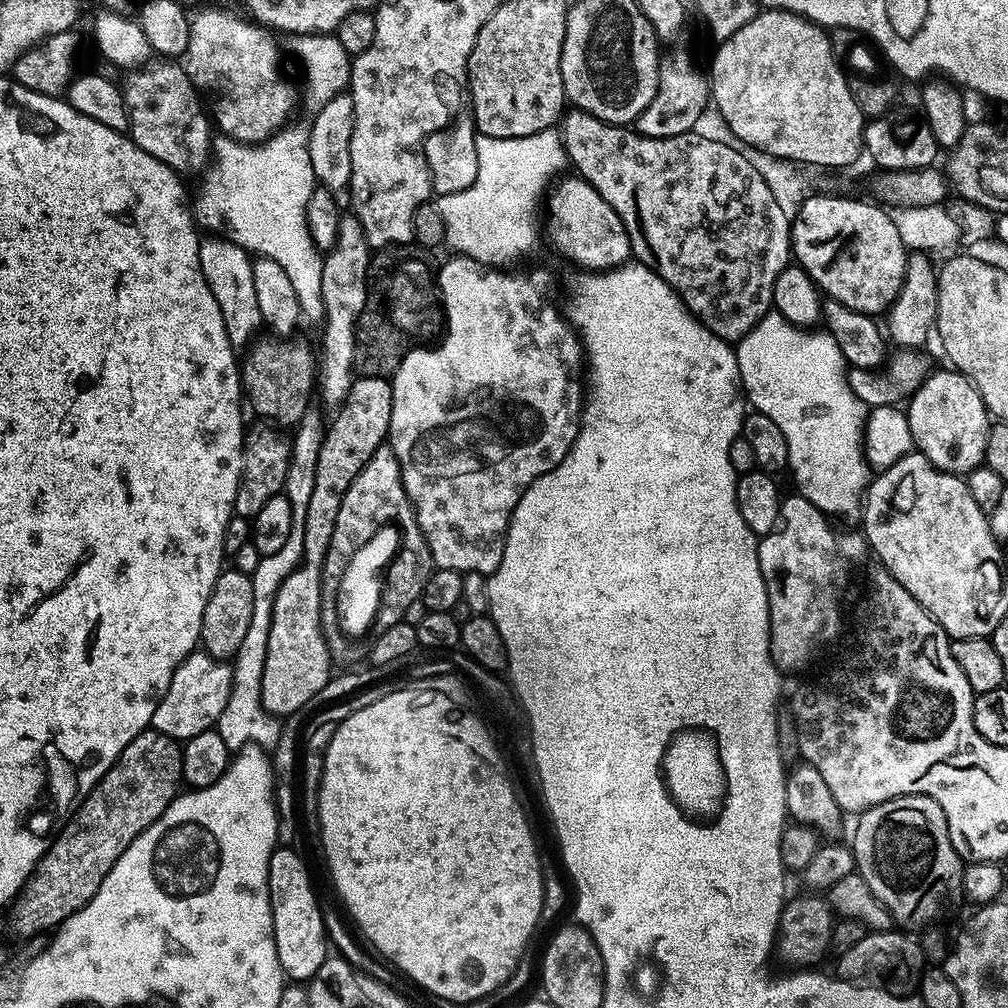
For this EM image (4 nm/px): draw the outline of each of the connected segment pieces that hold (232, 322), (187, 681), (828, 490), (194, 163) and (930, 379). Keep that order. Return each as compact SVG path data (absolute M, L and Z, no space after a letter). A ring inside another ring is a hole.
M231 238L224 240L200 241L200 265L202 274L218 302L218 310L222 310L222 322L226 322L226 334L230 338L233 349L240 347L262 328L262 321L255 294L254 274L252 273L253 257L239 248Z
M203 650L191 652L178 666L170 682L170 690L166 690L162 702L158 702L152 724L172 724L170 735L177 742L194 738L194 734L202 734L215 725L222 710L226 710L231 689L232 669L225 661L216 660Z
M770 310L738 341L734 351L747 403L755 411L766 414L782 430L782 438L786 438L788 468L800 487L799 495L829 517L859 517L870 483L870 465L864 452L864 429L870 408L848 385L846 361L842 350L838 350L838 342L827 331L805 330L790 323L782 313Z
M168 58L148 62L133 68L123 77L122 91L128 107L128 126L134 143L146 154L158 158L166 166L181 174L196 172L213 155L213 125L210 116L200 105L200 96L184 73L180 62ZM209 124L209 125L208 125ZM209 155L209 156L208 156Z
M947 370L948 372L936 372L933 371L929 374L925 380L920 384L920 388L917 392L913 392L910 399L906 404L906 415L909 420L910 434L912 435L912 442L915 451L920 452L927 458L935 468L940 469L942 472L954 472L957 474L967 474L973 472L976 468L981 467L984 464L984 451L986 450L986 438L988 437L988 429L990 427L990 413L987 408L984 407L982 398L978 394L978 390L972 385L971 380L968 377L962 375L962 373L955 370Z

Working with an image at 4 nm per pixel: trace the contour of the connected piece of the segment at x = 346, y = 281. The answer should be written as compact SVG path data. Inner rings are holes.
M355 214L340 217L338 238L324 256L322 302L324 303L324 345L318 348L318 396L333 406L339 405L354 379L352 363L356 357L356 324L368 301L368 239Z

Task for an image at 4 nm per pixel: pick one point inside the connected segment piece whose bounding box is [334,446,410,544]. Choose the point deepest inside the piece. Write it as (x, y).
(364, 501)

